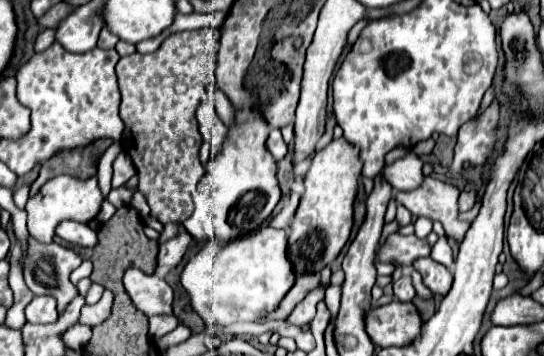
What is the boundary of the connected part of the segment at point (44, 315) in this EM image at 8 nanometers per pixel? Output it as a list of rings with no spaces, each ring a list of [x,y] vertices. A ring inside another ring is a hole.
[[[34,296],[26,308],[26,318],[32,324],[52,324],[58,320],[57,303],[52,296]]]

